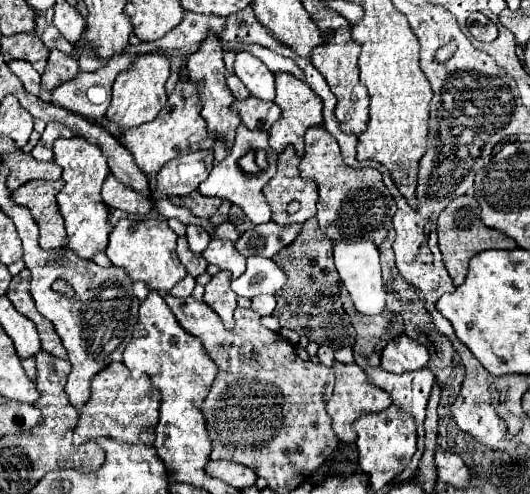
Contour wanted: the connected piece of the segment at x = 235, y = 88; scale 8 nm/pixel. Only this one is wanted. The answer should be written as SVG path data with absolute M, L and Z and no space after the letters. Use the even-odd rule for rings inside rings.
M229 75L229 77L227 77L227 85L229 85L229 89L233 91L235 99L245 99L245 97L251 95L249 89L247 89L247 87L239 81L239 77L235 77L235 75Z

